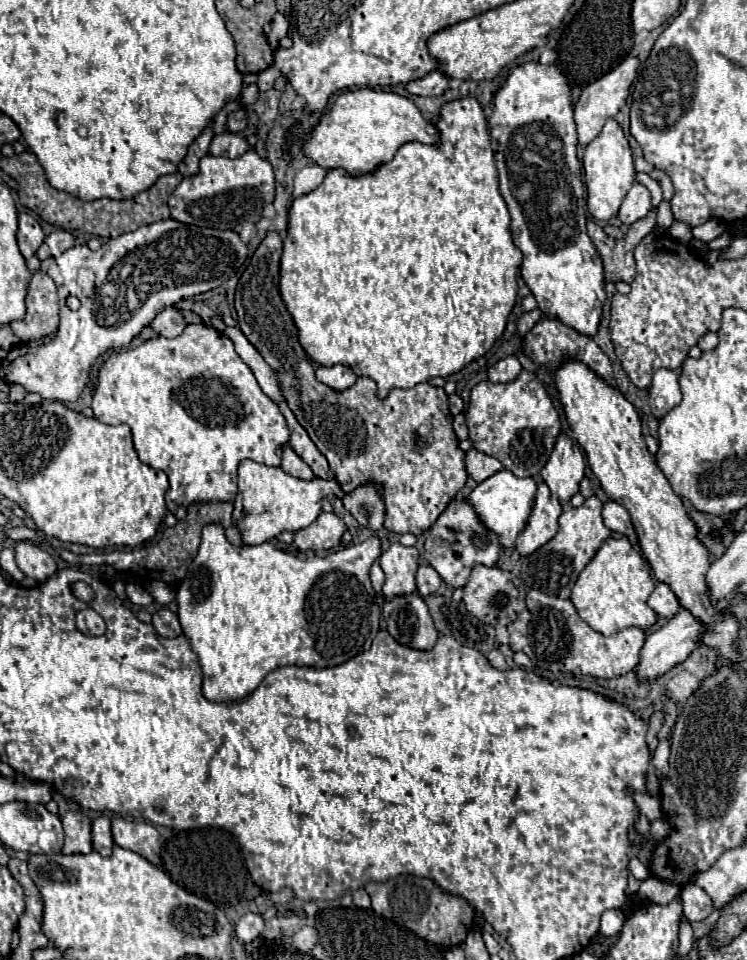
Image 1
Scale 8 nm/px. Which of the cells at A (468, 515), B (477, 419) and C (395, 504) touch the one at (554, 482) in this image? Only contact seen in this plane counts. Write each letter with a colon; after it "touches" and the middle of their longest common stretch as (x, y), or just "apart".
A: apart
B: touches (549, 456)
C: apart

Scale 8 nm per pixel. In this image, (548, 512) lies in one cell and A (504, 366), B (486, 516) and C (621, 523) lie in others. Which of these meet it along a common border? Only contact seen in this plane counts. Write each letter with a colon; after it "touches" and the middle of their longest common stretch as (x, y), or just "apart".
A: apart
B: touches (528, 515)
C: apart

